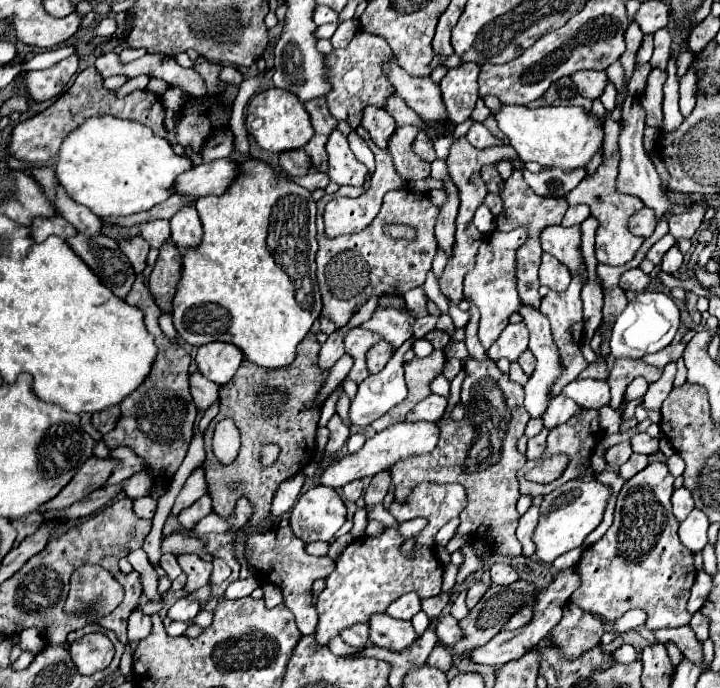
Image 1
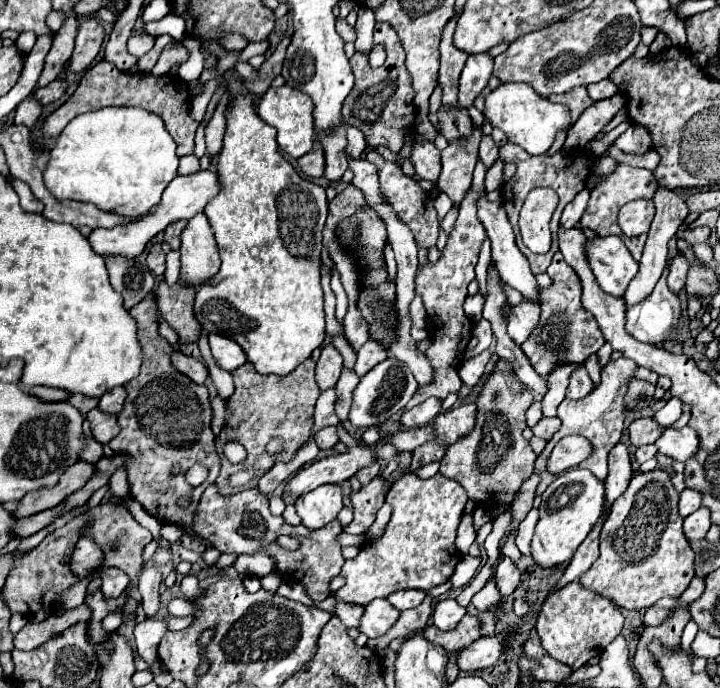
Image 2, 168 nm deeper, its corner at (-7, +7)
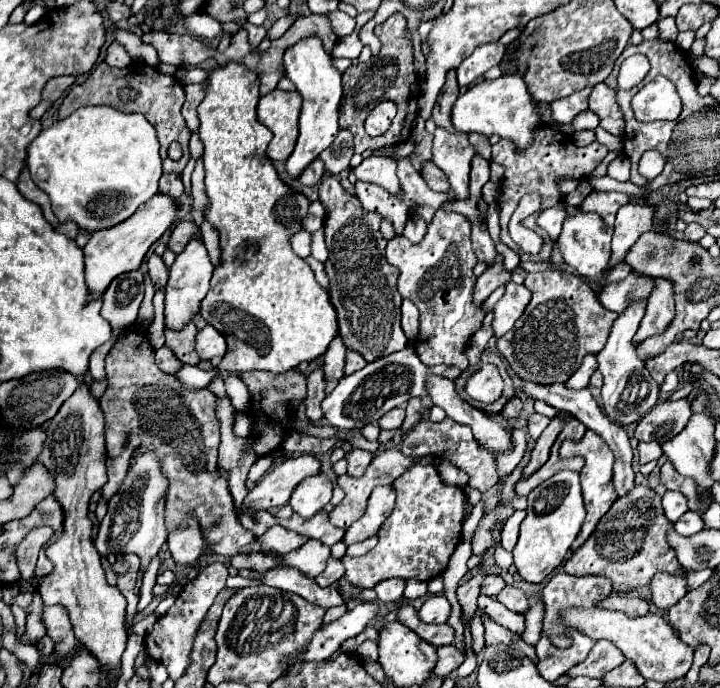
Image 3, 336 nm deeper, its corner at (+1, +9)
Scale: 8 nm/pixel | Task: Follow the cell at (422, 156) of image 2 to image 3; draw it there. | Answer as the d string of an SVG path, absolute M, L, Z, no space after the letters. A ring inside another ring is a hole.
M427 160L421 168L421 176L427 182L427 186L435 192L447 192L449 190L449 182L445 180L445 174L441 172L441 168L437 168L431 160Z

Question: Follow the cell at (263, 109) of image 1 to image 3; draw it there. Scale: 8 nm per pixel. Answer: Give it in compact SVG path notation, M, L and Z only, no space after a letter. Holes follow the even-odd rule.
M273 90L259 98L257 118L273 132L273 140L269 142L267 156L271 160L285 162L297 142L299 136L299 112L301 112L301 94Z

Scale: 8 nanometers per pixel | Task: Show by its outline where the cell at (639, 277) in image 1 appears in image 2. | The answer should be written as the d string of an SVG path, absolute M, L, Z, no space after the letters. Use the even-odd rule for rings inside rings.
M595 236L585 242L585 256L601 290L621 298L635 278L639 264L631 258L621 236Z

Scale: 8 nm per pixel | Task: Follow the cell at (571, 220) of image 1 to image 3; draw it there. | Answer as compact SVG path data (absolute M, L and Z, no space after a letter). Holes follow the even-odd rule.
M557 204L553 208L547 208L541 212L541 216L537 218L537 224L551 236L551 240L557 240L561 228L563 228L563 222L565 222L565 216L567 216L567 204Z

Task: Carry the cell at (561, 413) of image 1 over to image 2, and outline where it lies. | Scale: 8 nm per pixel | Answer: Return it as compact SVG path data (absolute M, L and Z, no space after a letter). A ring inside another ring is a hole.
M579 366L577 370L573 370L573 374L569 378L567 398L579 400L579 398L585 398L591 390L593 390L593 382L591 382L591 378L587 374L587 368L585 366Z

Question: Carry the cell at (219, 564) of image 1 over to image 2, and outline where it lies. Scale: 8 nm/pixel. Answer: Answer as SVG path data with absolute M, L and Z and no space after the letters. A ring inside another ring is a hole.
M255 554L255 556L239 556L233 564L235 570L241 574L255 574L257 578L263 578L271 572L279 572L275 560L269 554Z

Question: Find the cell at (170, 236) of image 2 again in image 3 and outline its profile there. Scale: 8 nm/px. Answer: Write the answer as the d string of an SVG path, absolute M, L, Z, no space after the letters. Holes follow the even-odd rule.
M181 220L181 222L173 228L173 232L171 232L171 238L169 238L169 244L167 244L167 246L169 246L175 254L179 254L195 234L197 234L197 226L195 226L195 222Z

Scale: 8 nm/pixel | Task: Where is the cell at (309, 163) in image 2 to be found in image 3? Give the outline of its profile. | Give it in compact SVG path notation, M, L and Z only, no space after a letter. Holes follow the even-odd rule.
M317 158L317 160L313 160L313 164L309 164L309 168L305 168L305 172L299 176L299 180L305 186L313 186L323 178L323 172L325 172L325 166L323 166L321 158Z

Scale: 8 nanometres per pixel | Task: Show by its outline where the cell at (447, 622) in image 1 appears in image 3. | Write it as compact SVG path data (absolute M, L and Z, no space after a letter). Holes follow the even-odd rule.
M443 594L429 596L417 614L425 624L445 624L451 616L451 604Z

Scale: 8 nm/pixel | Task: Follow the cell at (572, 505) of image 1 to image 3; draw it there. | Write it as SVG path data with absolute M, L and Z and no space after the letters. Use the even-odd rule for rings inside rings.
M573 470L557 472L549 480L541 482L537 490L533 490L527 496L527 500L529 500L527 518L521 524L521 534L517 546L513 548L513 558L521 578L531 584L537 584L543 582L563 562L585 520L579 472Z

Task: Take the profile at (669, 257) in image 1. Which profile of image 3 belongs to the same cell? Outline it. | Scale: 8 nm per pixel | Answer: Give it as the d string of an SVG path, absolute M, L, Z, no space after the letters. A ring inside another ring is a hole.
M655 278L655 286L647 302L647 314L641 320L641 326L637 330L637 336L633 336L633 342L637 344L641 342L641 338L649 338L653 334L663 332L673 316L675 316L673 282L667 278Z

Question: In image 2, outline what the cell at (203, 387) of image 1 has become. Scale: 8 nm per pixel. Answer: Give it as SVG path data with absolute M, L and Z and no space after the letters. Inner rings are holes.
M173 350L173 354L171 354L171 364L173 364L173 368L175 368L177 372L185 374L185 376L191 378L195 384L205 384L207 376L209 376L209 372L207 372L207 368L205 368L203 362L195 360L195 358L189 358L189 356L181 354L179 350Z

